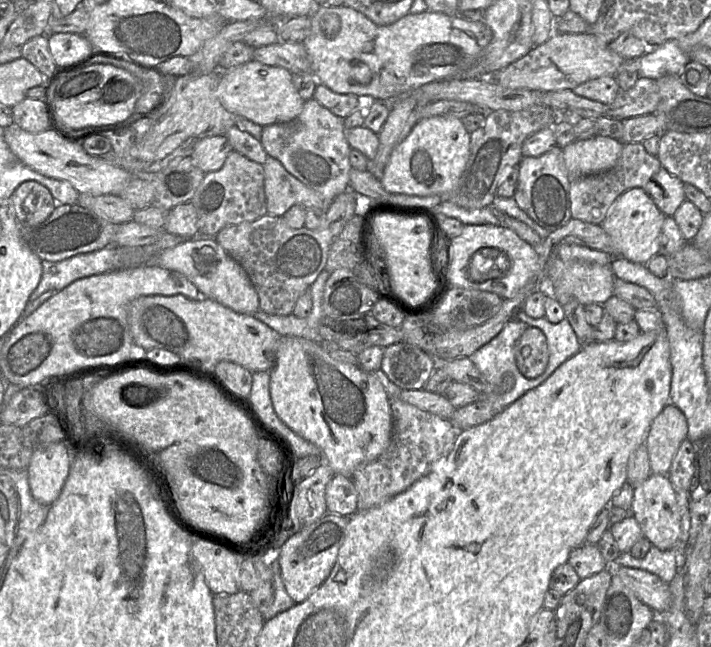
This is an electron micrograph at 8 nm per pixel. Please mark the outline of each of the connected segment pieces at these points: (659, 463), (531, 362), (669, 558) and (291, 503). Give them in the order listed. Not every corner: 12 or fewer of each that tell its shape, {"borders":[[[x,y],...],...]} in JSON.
{"borders":[[[668,403],[645,441],[652,473],[668,475],[687,439],[684,414]],[[528,327],[515,345],[516,364],[529,379],[549,361],[545,334]],[[653,545],[643,558],[620,553],[613,563],[653,573],[669,584],[676,551]],[[322,462],[294,484],[284,515],[297,532],[327,513]]]}

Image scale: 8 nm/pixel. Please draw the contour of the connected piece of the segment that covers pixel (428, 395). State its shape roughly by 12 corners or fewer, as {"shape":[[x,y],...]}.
{"shape":[[381,369],[379,379],[390,398],[398,398],[447,420],[456,410],[443,394],[401,389]]}

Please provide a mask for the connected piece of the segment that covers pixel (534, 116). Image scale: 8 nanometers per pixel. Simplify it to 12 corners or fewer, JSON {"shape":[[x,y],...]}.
{"shape":[[545,105],[487,112],[470,157],[444,200],[492,205],[523,142],[553,127]]}

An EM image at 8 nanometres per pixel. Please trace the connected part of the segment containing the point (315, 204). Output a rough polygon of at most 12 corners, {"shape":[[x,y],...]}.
{"shape":[[268,155],[263,168],[268,214],[327,200]]}

